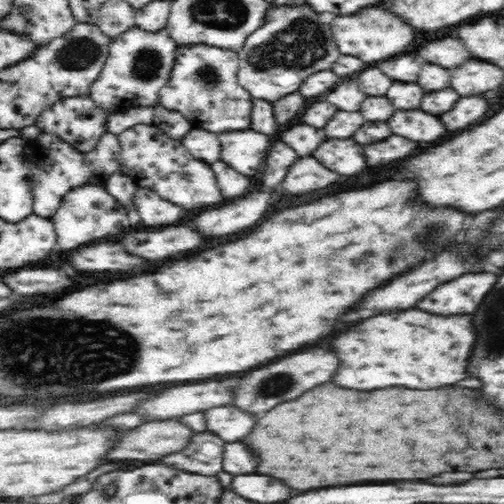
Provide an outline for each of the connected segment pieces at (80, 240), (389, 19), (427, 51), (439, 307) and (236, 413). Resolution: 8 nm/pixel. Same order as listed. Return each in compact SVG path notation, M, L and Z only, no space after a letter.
M84 184L77 186L64 195L56 214L51 216L57 234L57 252L68 252L70 249L94 244L100 238L116 236L124 228L132 226L128 218L128 210L122 203L106 192L104 186Z
M380 4L365 6L352 15L337 15L331 25L340 54L360 56L360 60L364 62L386 60L406 52L418 34L416 25L412 25L408 19L404 19L396 11L382 7Z
M442 38L436 42L426 44L420 52L418 52L426 62L430 64L440 64L442 68L456 68L460 64L464 64L470 56L466 52L466 48L460 44L460 40L456 38Z
M462 274L460 278L438 286L434 294L420 300L416 308L436 316L472 314L480 306L480 300L486 296L486 292L490 292L494 282L494 274Z
M220 405L207 408L202 411L206 431L218 435L226 443L240 440L240 436L246 436L252 430L254 418L242 412L234 405Z

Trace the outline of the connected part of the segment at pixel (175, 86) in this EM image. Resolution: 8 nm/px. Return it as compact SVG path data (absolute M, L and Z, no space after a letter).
M207 44L179 45L170 80L161 88L158 104L184 115L190 121L192 129L198 127L220 134L230 130L252 128L250 118L252 118L255 99L239 83L238 62L240 62L238 52L232 52L232 50L222 50L222 48L210 47Z

